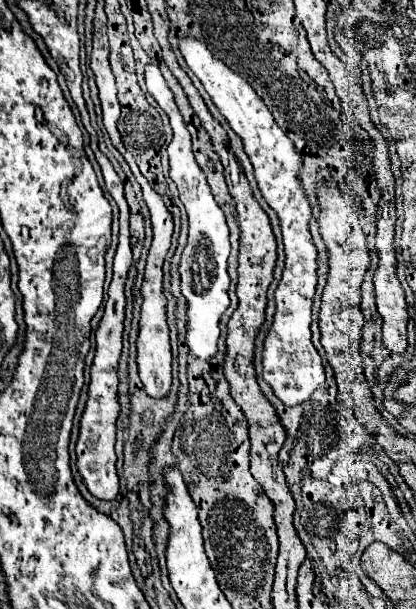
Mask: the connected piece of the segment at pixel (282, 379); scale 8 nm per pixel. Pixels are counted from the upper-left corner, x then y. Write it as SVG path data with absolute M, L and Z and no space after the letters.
M186 35L180 39L180 53L186 65L204 85L214 105L226 117L228 125L242 139L244 151L254 167L254 177L258 181L262 197L276 211L280 219L284 251L286 251L286 267L282 273L282 281L274 293L276 299L274 321L264 339L262 379L272 387L274 395L286 407L294 407L308 401L314 389L318 389L324 383L322 359L310 341L312 297L316 291L316 247L308 231L308 221L312 217L310 203L296 177L302 161L300 155L294 151L294 145L288 139L288 135L276 127L274 117L264 107L262 99L258 99L256 91L246 83L246 79L242 79L220 59L216 59L204 41Z

